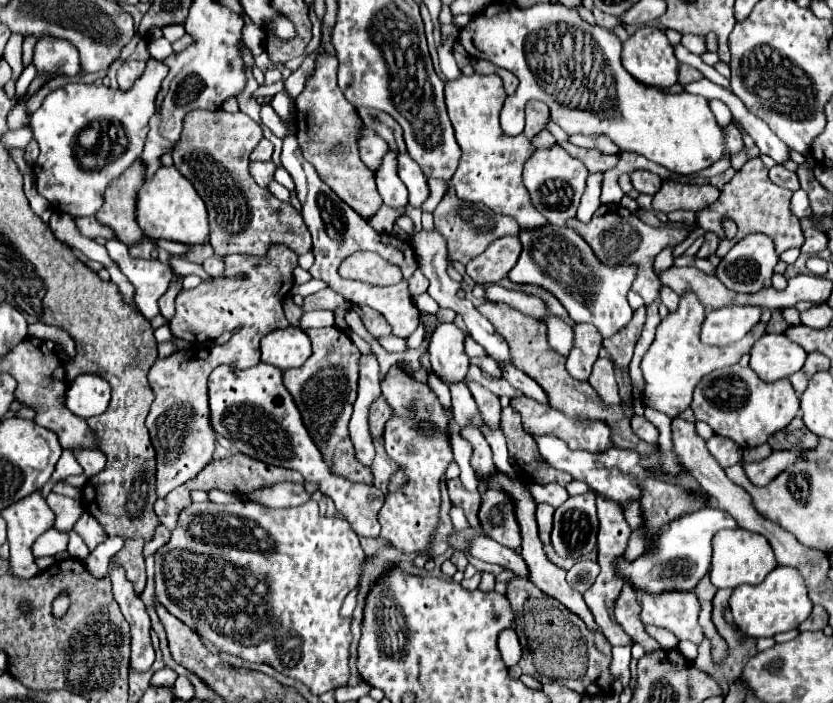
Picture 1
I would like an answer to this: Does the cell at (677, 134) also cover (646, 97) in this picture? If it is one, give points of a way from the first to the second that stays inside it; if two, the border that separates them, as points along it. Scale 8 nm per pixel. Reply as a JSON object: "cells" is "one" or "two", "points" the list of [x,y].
{"cells":"one","points":[[657,118]]}

